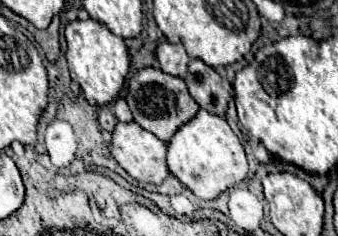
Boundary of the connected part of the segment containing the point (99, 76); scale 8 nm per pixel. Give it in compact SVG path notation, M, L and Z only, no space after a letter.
M94 19L86 21L72 21L66 25L66 59L72 79L82 87L86 101L90 105L102 107L106 103L112 103L130 71L130 55L124 45L122 37L112 35L104 25L96 23Z

